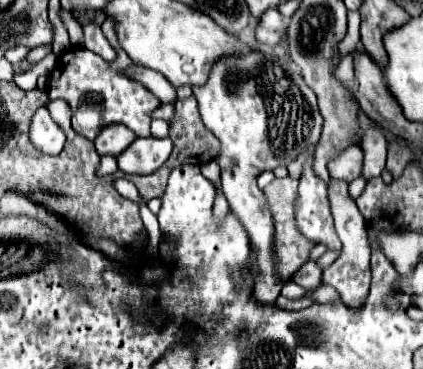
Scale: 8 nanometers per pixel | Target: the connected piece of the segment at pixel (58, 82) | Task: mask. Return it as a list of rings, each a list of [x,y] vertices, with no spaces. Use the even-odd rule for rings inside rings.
[[[107,17],[101,25],[102,32],[107,35],[110,45],[114,45],[114,50],[116,50],[114,62],[106,62],[104,58],[100,58],[94,52],[88,52],[86,48],[70,48],[62,56],[58,56],[56,68],[50,74],[48,98],[50,100],[64,98],[70,104],[72,114],[74,114],[72,128],[76,132],[78,132],[76,108],[78,108],[78,104],[84,104],[82,98],[90,98],[90,100],[86,100],[86,104],[90,104],[88,122],[80,126],[80,134],[84,134],[86,138],[96,138],[100,128],[104,128],[108,124],[124,124],[136,136],[150,136],[150,116],[148,114],[160,106],[160,100],[156,100],[154,94],[150,90],[146,90],[146,86],[142,86],[134,78],[126,76],[126,70],[130,66],[134,66],[134,62],[132,62],[132,58],[128,58],[128,54],[118,44],[115,28],[116,22],[111,17]],[[76,98],[80,98],[80,102],[76,102]]]

